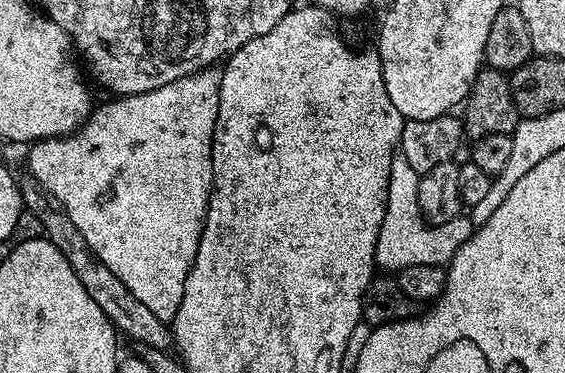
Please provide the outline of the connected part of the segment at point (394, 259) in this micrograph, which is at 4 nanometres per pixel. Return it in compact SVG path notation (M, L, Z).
M393 157L386 212L382 216L382 228L376 241L376 264L381 271L399 272L407 266L444 266L452 261L461 244L470 240L474 229L471 217L461 216L437 226L425 220L418 204L420 176L414 168L410 168L410 164L406 164L404 158Z

